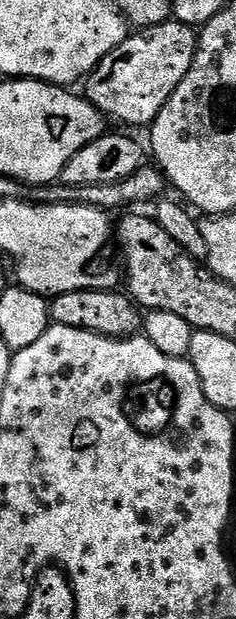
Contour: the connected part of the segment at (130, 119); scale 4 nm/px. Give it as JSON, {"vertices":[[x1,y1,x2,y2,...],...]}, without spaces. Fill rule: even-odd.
{"vertices":[[177,21,157,23,127,34,126,40,108,53,85,80,85,98,100,109,107,120,142,127,153,123,164,109,176,85,184,81,198,48,198,31]]}

